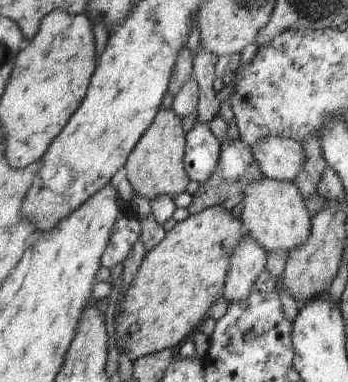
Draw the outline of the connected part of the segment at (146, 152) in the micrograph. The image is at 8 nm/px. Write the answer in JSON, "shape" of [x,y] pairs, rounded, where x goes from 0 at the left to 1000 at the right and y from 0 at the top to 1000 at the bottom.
{"shape":[[[463,283],[434,332],[411,348],[376,401],[365,408],[359,463],[394,508],[431,524],[440,516],[491,516],[491,526],[537,500],[543,469],[532,453],[526,416],[534,385],[534,348],[523,312],[491,285]]]}

